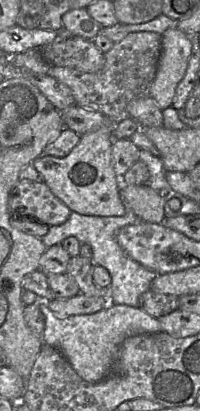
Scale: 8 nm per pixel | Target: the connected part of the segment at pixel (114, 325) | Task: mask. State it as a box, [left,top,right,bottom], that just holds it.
[21,290,162,383]

